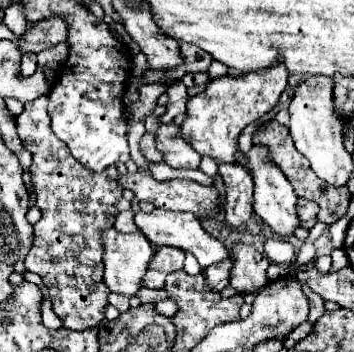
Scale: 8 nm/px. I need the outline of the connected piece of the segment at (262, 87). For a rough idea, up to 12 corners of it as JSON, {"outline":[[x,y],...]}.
{"outline":[[288,69],[210,79],[182,137],[234,161],[240,131],[278,103]]}

